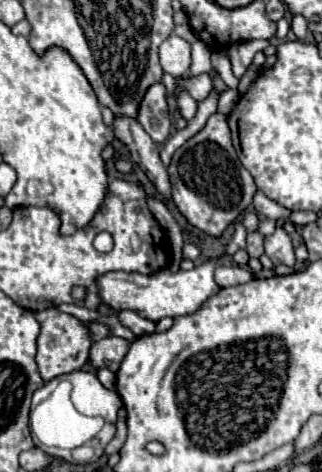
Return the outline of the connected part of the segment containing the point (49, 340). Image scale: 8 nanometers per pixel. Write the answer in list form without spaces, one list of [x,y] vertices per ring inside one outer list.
[[[58,308],[42,310],[36,316],[42,324],[42,332],[40,332],[40,338],[38,338],[38,356],[36,356],[42,378],[48,382],[56,376],[80,370],[88,362],[88,350],[90,350],[90,344],[92,344],[92,340],[88,336],[88,328],[78,318],[64,314]]]

